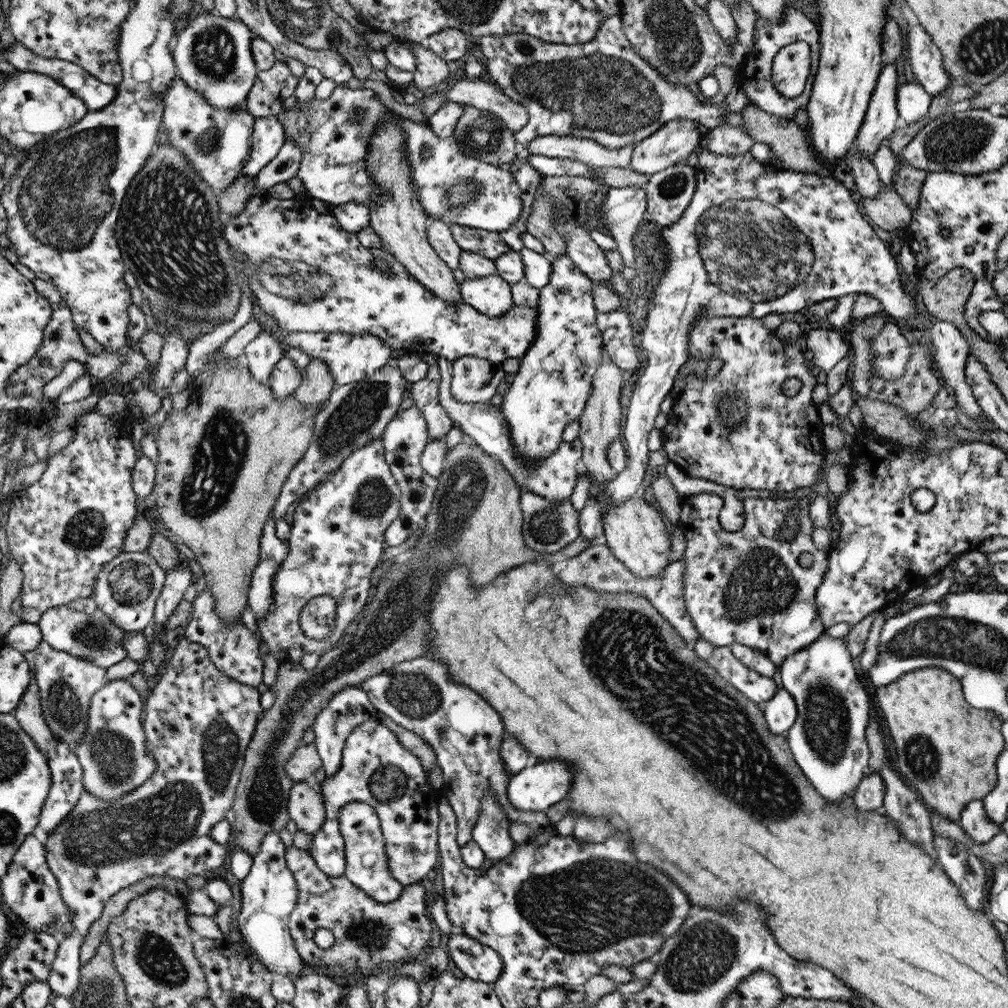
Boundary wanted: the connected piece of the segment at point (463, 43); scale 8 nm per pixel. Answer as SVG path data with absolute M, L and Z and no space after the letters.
M445 28L424 38L420 43L445 61L462 60L468 48L468 36L460 30Z

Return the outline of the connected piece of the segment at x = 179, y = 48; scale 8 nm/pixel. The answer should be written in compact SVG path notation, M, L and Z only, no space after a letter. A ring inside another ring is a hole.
M213 12L198 14L178 33L172 54L179 66L180 80L203 94L208 104L225 110L247 110L247 97L258 78L258 67L251 50L251 27L242 20L226 19Z

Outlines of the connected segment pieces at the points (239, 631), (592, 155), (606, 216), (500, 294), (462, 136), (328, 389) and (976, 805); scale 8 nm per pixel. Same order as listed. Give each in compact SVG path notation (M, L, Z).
M204 589L192 603L193 616L183 626L179 634L192 642L207 647L209 657L213 660L217 669L224 671L229 677L241 683L248 683L250 686L257 687L262 682L262 672L264 672L264 661L260 657L258 639L254 637L254 634L243 622L227 627L227 624L215 609L215 596L210 589Z
M543 136L525 144L530 154L552 158L572 158L590 167L628 167L635 144L610 150L591 138Z
M631 186L625 189L611 187L607 190L600 217L603 231L614 237L617 250L623 258L624 266L634 268L635 251L631 242L633 234L645 219L647 196L643 187Z
M497 274L484 278L466 278L459 285L463 301L490 318L506 314L515 305L511 284Z
M465 105L452 137L456 139L460 150L466 156L505 168L509 167L512 164L512 160L516 158L517 142L514 135L515 133L497 115L470 105Z
M312 357L303 372L300 386L295 390L294 396L301 402L320 408L336 387L332 371L321 358Z
M973 800L966 804L958 824L976 844L984 844L992 840L992 837L1001 830L999 825L992 822L986 814L982 800Z

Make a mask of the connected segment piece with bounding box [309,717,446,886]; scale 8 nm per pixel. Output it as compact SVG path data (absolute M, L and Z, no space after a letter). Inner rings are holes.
M369 718L362 725L356 725L346 739L341 763L334 777L326 777L321 784L321 794L326 803L327 820L323 828L313 835L309 853L324 874L342 876L345 873L345 842L340 834L338 815L340 809L348 803L368 803L377 812L385 838L385 853L392 876L404 886L420 883L420 880L431 874L438 860L438 825L439 801L446 795L430 784L428 774L414 753L406 750L396 735L384 726L377 718Z

